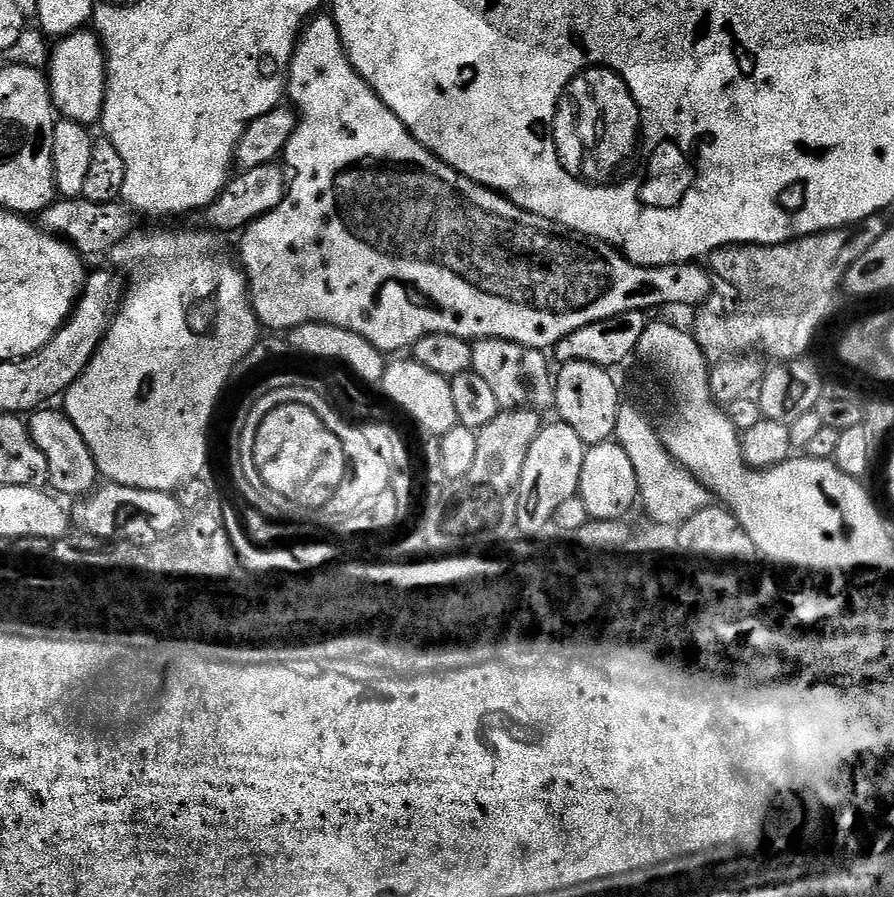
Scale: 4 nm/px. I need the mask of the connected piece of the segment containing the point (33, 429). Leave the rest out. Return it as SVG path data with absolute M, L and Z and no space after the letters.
M56 406L37 408L27 417L28 433L32 436L34 446L46 454L48 467L47 487L53 493L65 492L71 498L83 498L93 491L98 484L96 463L92 457L90 446L86 446L86 438L78 434L78 426L70 422L70 418L63 410Z

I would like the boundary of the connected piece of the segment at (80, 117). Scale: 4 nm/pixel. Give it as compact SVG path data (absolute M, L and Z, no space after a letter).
M95 31L73 32L55 41L46 67L48 89L52 91L52 107L63 119L85 126L99 121L102 116L106 65L102 41Z

